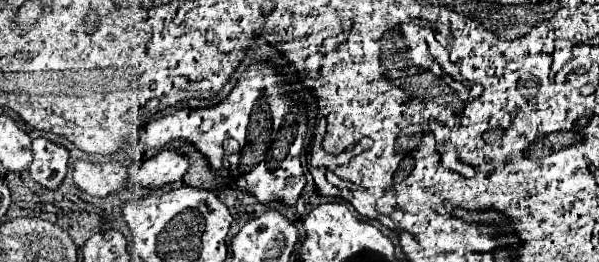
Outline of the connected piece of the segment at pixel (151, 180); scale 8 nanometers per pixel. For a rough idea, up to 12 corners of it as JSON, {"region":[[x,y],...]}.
{"region":[[161,149],[131,183],[159,189],[185,175],[189,159],[179,149]]}

